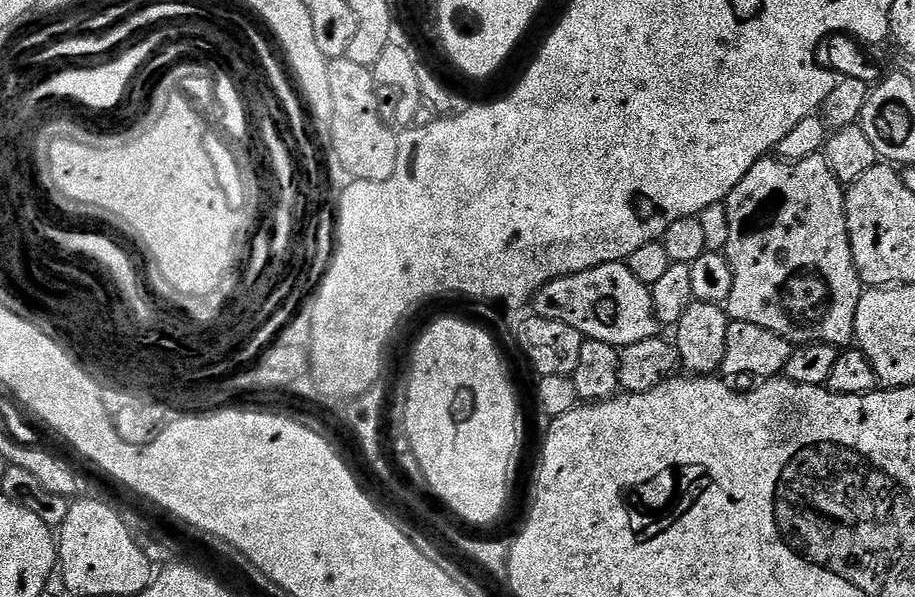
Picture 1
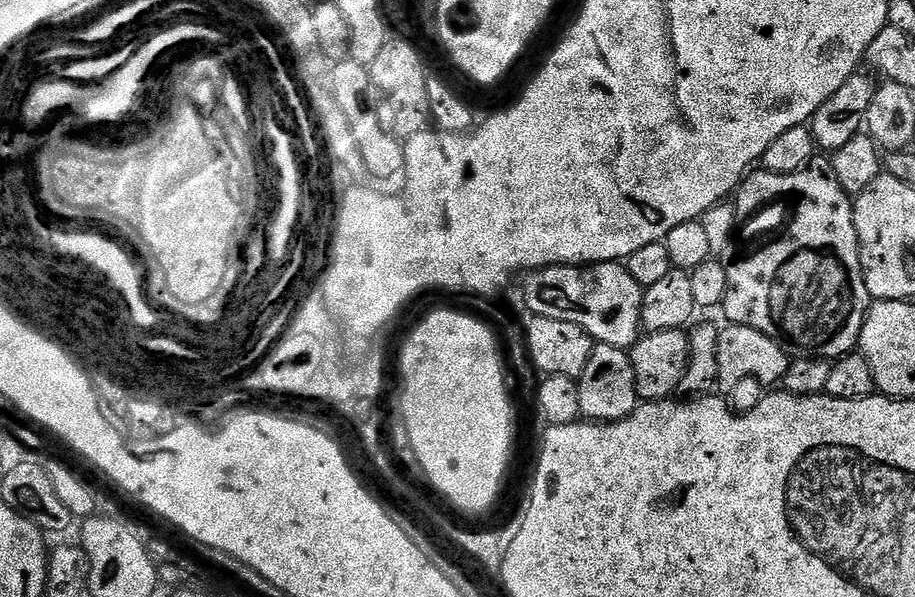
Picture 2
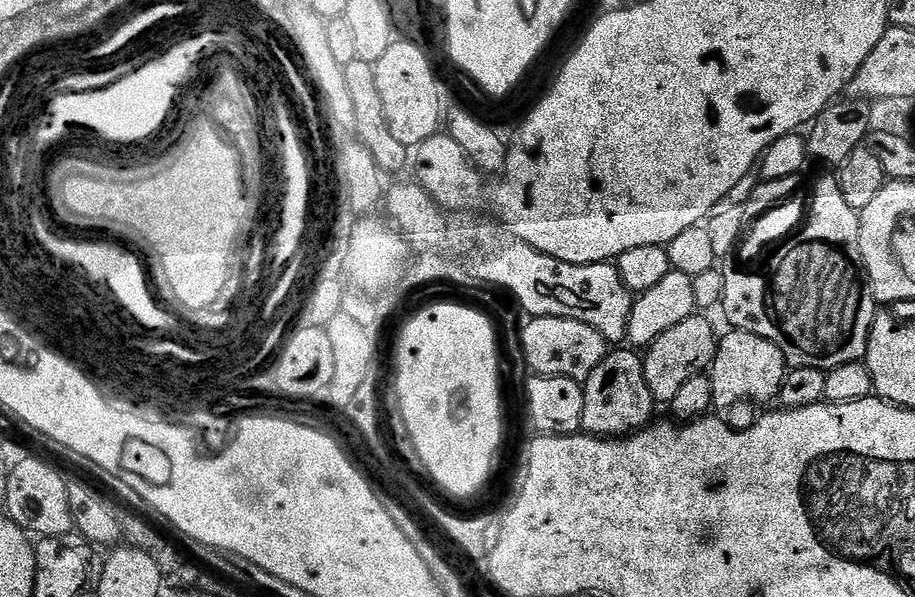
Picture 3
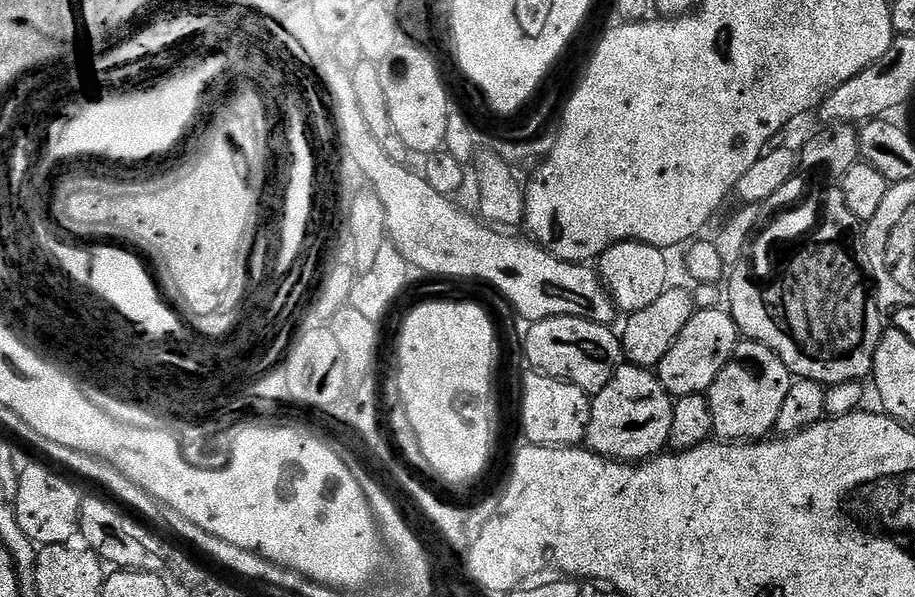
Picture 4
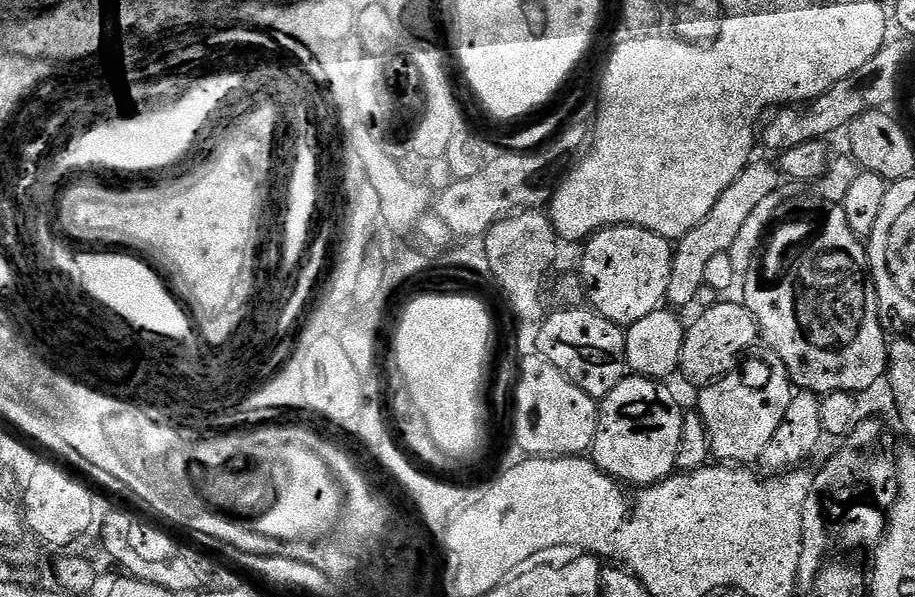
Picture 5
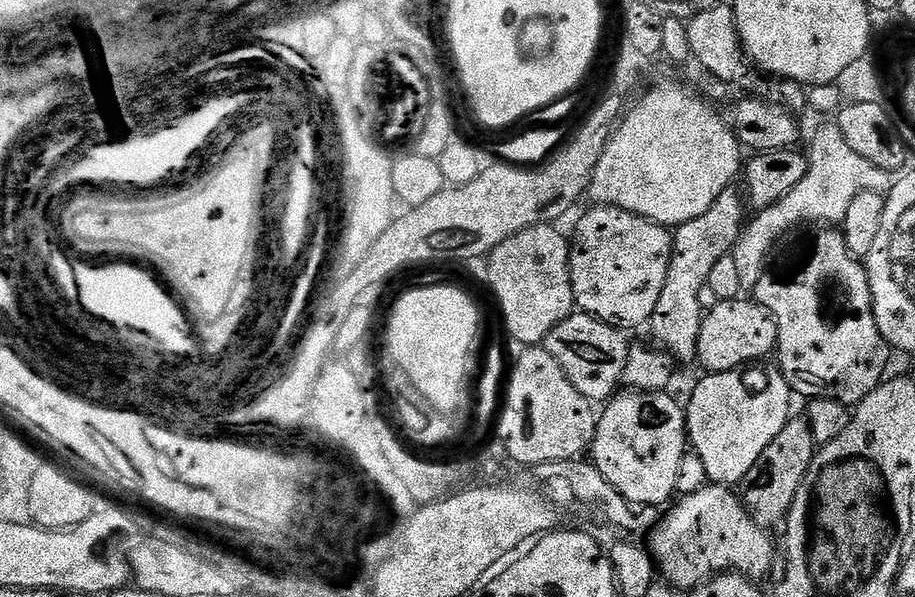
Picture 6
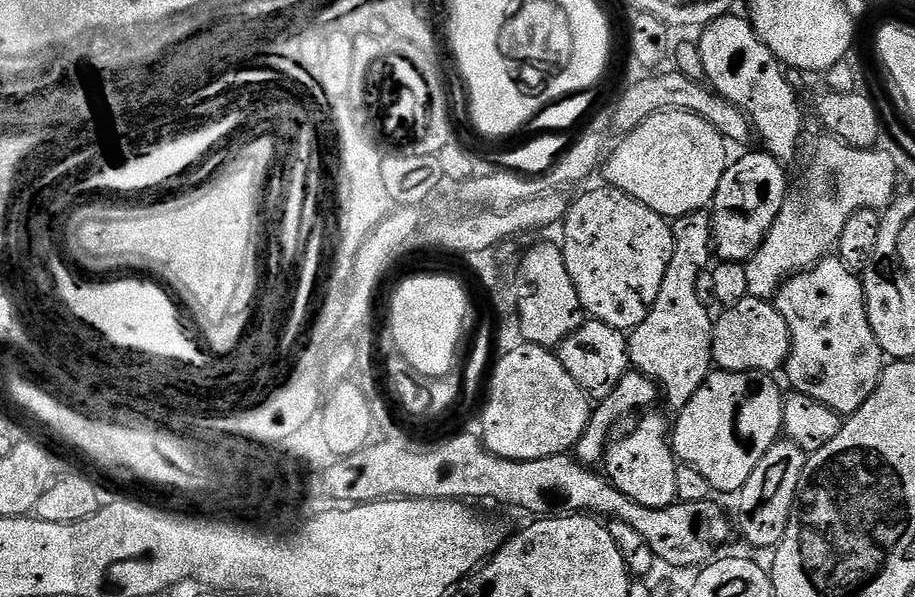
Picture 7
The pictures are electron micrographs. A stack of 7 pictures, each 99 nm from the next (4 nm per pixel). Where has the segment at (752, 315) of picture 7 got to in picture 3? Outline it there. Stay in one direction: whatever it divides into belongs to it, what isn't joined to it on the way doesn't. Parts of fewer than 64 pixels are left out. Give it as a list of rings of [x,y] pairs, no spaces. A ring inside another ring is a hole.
[[[697,314],[686,318],[686,322],[678,322],[678,326],[666,330],[666,334],[648,345],[643,353],[646,386],[650,386],[650,394],[656,399],[657,405],[671,405],[672,399],[678,395],[678,390],[682,390],[682,386],[686,386],[690,378],[711,369],[712,360],[716,356],[718,332],[712,329],[711,322],[704,316],[707,315]]]

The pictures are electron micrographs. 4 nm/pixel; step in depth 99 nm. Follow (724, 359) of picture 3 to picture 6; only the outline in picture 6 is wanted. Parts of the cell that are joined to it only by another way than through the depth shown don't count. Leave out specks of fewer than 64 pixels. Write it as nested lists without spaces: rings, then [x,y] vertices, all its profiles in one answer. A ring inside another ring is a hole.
[[[756,362],[747,370],[701,375],[688,404],[686,400],[686,440],[691,451],[702,458],[713,484],[739,485],[762,458],[762,450],[782,434],[792,412],[794,393],[779,367],[772,362]]]

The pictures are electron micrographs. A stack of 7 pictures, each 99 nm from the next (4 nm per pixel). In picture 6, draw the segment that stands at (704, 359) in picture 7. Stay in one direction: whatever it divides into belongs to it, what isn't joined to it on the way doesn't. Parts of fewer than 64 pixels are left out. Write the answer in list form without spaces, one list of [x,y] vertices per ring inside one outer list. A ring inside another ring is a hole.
[[[729,186],[725,192],[718,194],[714,206],[706,210],[706,214],[698,214],[690,222],[681,224],[675,229],[672,237],[672,257],[670,270],[666,270],[666,282],[662,285],[662,294],[658,298],[658,306],[654,306],[652,319],[648,321],[647,331],[652,331],[655,347],[663,348],[673,361],[696,360],[696,343],[700,333],[702,309],[700,295],[708,287],[710,270],[723,256],[731,253],[738,242],[746,223],[746,200],[743,195]]]

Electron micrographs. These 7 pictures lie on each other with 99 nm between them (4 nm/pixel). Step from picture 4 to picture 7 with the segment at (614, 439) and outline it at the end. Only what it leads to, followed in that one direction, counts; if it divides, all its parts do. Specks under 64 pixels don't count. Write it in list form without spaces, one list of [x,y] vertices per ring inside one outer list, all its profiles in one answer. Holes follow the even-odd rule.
[[[652,410],[641,415],[635,424],[636,429],[633,432],[626,433],[620,441],[617,439],[609,447],[602,461],[603,471],[617,490],[640,506],[669,507],[677,502],[678,494],[676,480],[678,461],[670,443],[670,420]]]

